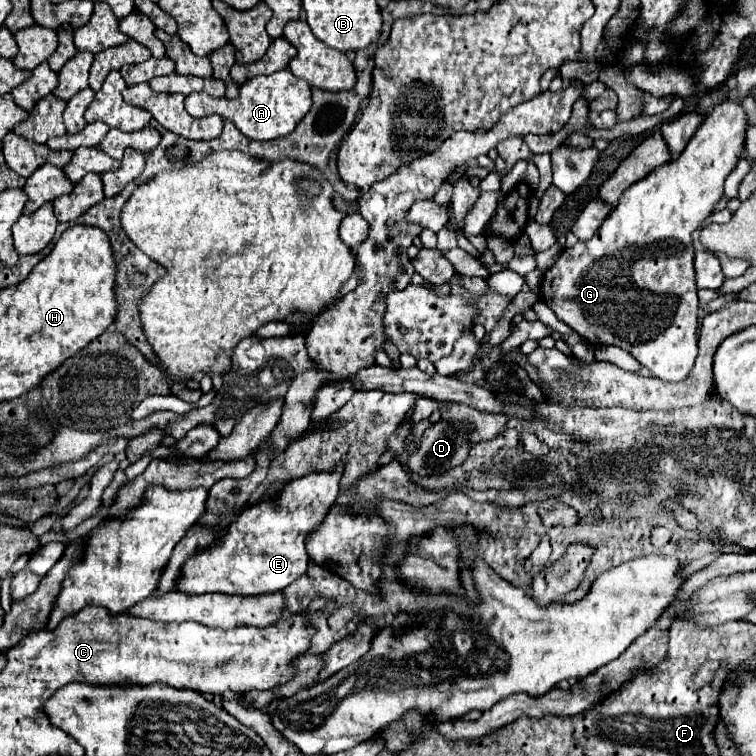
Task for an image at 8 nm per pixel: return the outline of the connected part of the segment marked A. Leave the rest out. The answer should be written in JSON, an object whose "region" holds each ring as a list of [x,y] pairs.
{"region":[[[290,70],[274,72],[268,76],[256,76],[240,86],[240,94],[234,100],[214,98],[210,94],[188,94],[186,112],[194,118],[218,114],[224,120],[230,120],[246,138],[250,140],[276,140],[290,134],[296,124],[306,116],[312,106],[312,88],[302,78],[296,78]]]}

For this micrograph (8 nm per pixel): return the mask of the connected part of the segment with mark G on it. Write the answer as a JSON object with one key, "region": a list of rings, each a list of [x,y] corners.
{"region":[[[726,100],[718,106],[714,106],[702,126],[698,128],[698,132],[692,136],[692,140],[688,142],[688,146],[684,148],[684,152],[676,158],[666,162],[666,166],[660,166],[658,170],[654,170],[652,174],[648,174],[646,178],[642,178],[642,182],[636,182],[634,186],[630,186],[618,206],[610,212],[610,216],[604,220],[604,224],[598,228],[598,232],[588,240],[588,242],[576,242],[572,248],[564,248],[560,258],[556,260],[556,264],[552,268],[548,268],[544,272],[544,280],[542,280],[542,300],[548,304],[548,308],[558,316],[558,320],[562,320],[564,324],[568,324],[572,330],[576,330],[588,344],[592,346],[604,346],[604,344],[614,344],[620,346],[622,350],[630,352],[640,364],[642,368],[646,368],[652,376],[664,380],[664,382],[680,382],[684,380],[692,366],[694,360],[698,356],[698,342],[696,342],[696,328],[698,328],[698,290],[696,290],[696,282],[694,282],[694,246],[692,246],[692,232],[700,228],[700,224],[714,212],[714,206],[718,204],[718,200],[724,196],[724,182],[730,176],[730,172],[736,168],[738,160],[742,158],[742,150],[744,150],[744,136],[746,136],[746,128],[748,128],[748,114],[742,108],[740,102],[736,100]]]}

